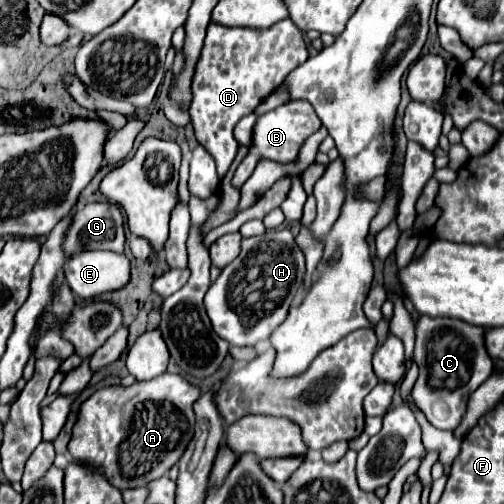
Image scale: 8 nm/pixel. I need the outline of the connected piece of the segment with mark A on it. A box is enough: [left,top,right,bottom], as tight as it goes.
[68,374,200,490]

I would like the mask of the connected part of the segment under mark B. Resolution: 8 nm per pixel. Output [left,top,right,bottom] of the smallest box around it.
[232,102,320,190]

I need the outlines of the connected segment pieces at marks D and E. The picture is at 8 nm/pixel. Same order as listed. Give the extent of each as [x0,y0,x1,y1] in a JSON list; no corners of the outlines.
[[190,20,308,178],[66,250,132,300]]

